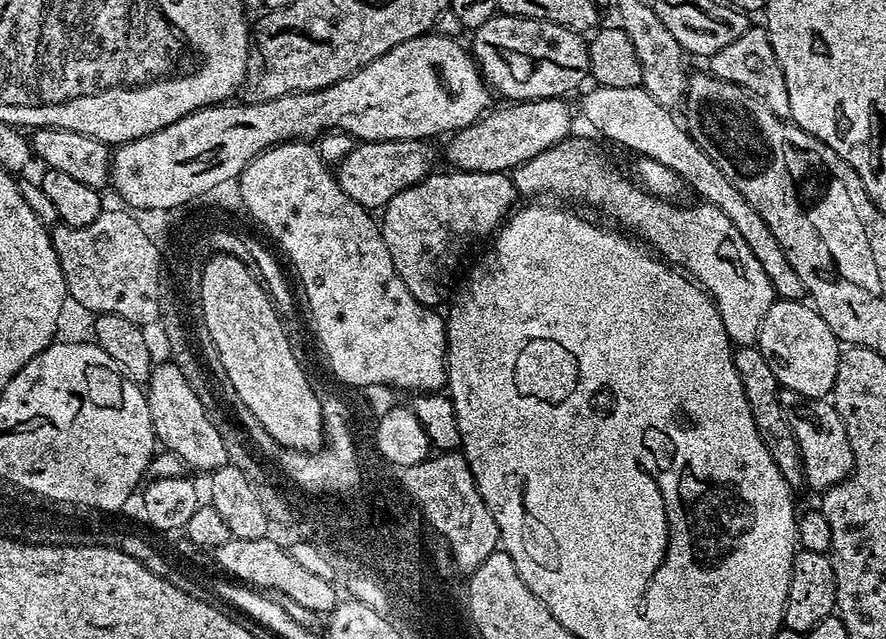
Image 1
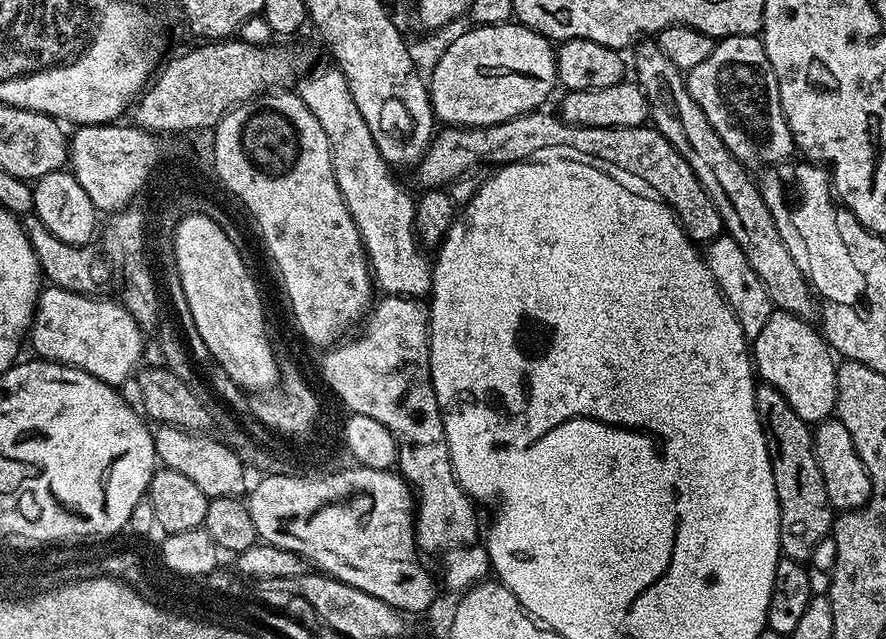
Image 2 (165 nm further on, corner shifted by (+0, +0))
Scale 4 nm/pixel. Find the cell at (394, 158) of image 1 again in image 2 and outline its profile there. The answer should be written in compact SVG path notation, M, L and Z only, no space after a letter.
M544 111L523 112L506 122L485 128L441 127L414 168L421 189L443 189L459 176L471 173L475 164L503 166L544 158L549 154L563 154L568 158L587 160L617 178L633 176L641 180L651 195L664 201L675 212L684 231L694 242L711 242L724 232L724 219L718 214L718 206L710 202L706 190L698 178L694 178L694 170L690 170L686 158L682 158L682 154L678 154L678 150L666 142L656 127L587 128L568 124L559 115L551 116Z

